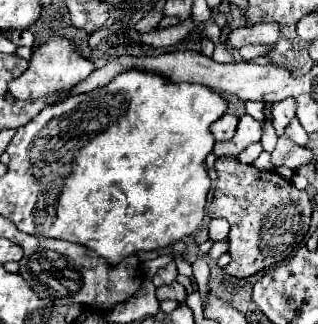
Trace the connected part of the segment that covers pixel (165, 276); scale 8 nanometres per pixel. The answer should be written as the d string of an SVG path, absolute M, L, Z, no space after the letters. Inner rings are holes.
M175 262L167 264L165 268L161 268L155 276L153 276L153 284L159 288L159 286L165 286L165 284L171 284L177 276L177 268L175 268Z

